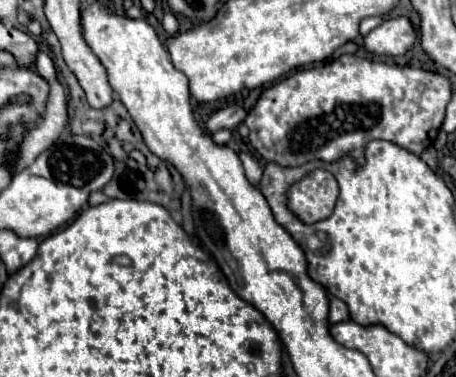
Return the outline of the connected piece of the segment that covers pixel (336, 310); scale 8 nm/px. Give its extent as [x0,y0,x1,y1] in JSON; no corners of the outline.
[328,297,348,323]

